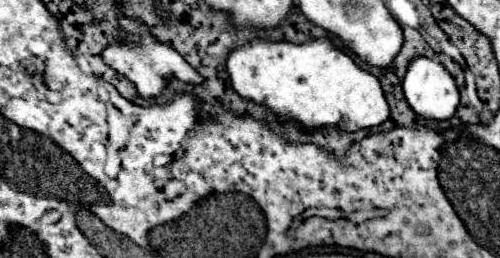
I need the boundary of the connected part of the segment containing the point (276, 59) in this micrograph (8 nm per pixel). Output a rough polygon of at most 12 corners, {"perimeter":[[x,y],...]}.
{"perimeter":[[327,37],[229,53],[235,91],[279,121],[389,119],[379,79]]}

